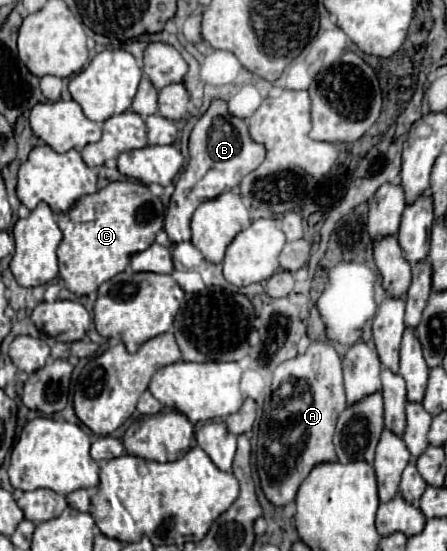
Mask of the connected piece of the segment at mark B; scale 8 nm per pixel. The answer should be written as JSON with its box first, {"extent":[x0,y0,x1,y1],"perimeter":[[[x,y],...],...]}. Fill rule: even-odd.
{"extent":[164,100,266,242],"perimeter":[[[212,100],[206,114],[202,114],[202,118],[196,122],[194,130],[190,132],[188,150],[188,164],[176,180],[176,188],[170,196],[170,204],[164,218],[164,228],[168,232],[170,242],[190,240],[190,218],[194,210],[202,202],[238,186],[240,180],[252,170],[256,170],[266,156],[266,148],[252,140],[246,122],[242,118],[232,116],[224,100]]]}

